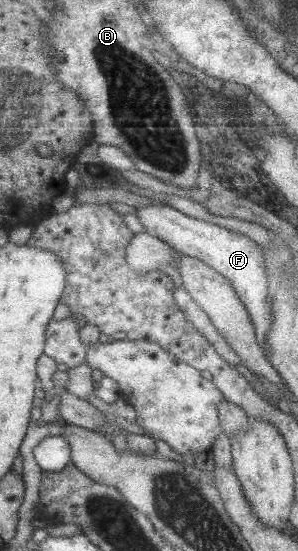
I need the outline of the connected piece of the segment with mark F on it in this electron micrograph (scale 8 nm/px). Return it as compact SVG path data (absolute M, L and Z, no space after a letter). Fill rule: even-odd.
M156 203L136 207L135 210L135 216L147 234L164 240L166 244L177 252L197 258L197 260L210 266L210 268L228 280L238 299L242 302L248 318L251 319L256 340L262 350L264 350L267 358L265 334L272 315L270 315L270 297L268 297L267 293L266 264L264 263L264 255L262 255L262 246L252 242L248 236L236 234L213 223L194 219L168 205Z

